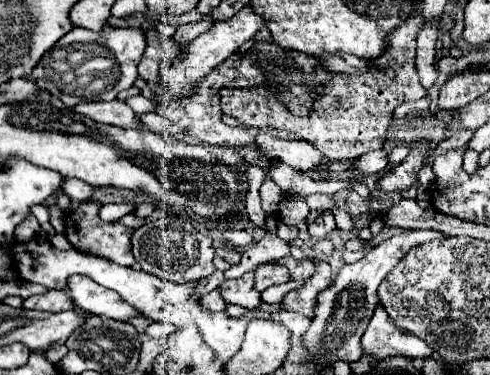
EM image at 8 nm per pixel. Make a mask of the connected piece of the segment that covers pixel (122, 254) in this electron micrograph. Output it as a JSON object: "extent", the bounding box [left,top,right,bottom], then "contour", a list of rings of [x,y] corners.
{"extent":[66,202,136,266],"contour":[[[86,202],[86,204],[80,204],[76,210],[72,210],[66,216],[66,238],[80,252],[86,252],[92,256],[102,256],[120,266],[134,266],[136,260],[130,252],[130,236],[134,230],[126,228],[122,224],[116,224],[116,222],[112,222],[112,224],[102,222],[98,218],[98,210],[100,210],[100,204],[96,204],[96,202]]]}

